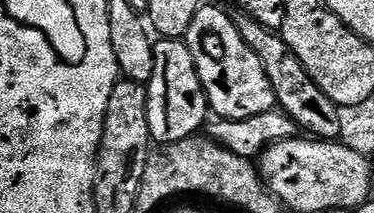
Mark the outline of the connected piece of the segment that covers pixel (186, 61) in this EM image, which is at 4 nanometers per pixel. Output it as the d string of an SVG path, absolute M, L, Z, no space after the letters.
M160 39L153 44L153 71L146 82L146 123L148 135L153 142L160 145L173 145L187 137L195 137L205 128L210 117L208 100L204 94L202 83L198 79L198 71L194 67L194 55L190 55L187 44L180 39Z

